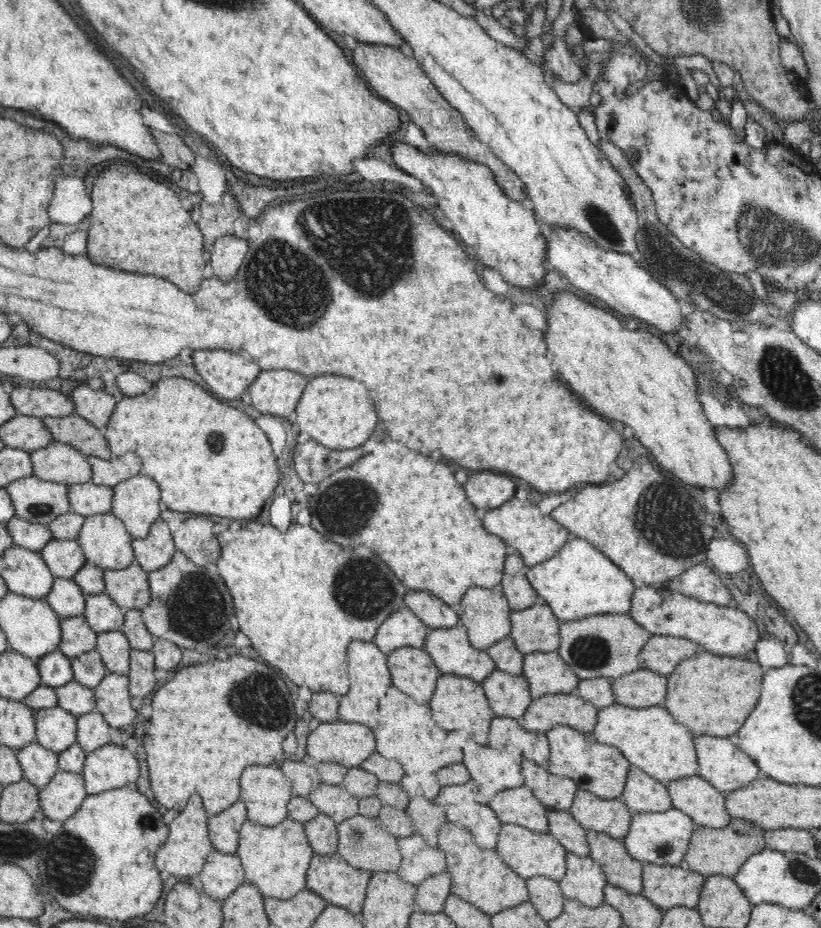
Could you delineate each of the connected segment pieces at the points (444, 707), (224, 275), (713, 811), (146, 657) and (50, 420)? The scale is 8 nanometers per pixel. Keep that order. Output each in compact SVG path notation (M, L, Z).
M442 673L436 680L436 690L428 705L432 711L432 718L445 731L464 730L478 744L488 744L491 732L490 722L492 722L494 714L481 683L466 677Z
M225 235L218 237L210 251L210 264L213 276L218 277L220 282L227 283L238 274L238 268L243 264L244 256L248 252L246 237Z
M700 775L670 780L666 788L674 809L692 817L696 826L725 828L732 819L724 805L724 794Z
M130 650L130 672L127 676L130 679L130 696L146 698L156 690L155 669L154 655L150 651Z
M78 414L70 416L42 416L44 425L52 433L53 441L74 447L87 457L109 460L113 457L102 430Z

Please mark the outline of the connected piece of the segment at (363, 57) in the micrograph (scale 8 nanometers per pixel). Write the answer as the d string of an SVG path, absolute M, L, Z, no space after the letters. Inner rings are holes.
M358 42L356 48L347 51L354 66L362 70L366 82L377 91L378 96L397 109L408 113L410 119L421 128L424 136L442 153L456 153L462 159L472 160L488 167L499 187L512 199L528 203L528 192L521 178L504 164L492 149L483 143L466 125L463 116L440 94L434 83L421 70L417 60L405 50L392 46L377 46Z

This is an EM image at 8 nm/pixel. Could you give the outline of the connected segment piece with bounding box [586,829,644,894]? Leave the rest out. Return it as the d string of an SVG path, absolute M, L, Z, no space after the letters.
M587 829L586 840L590 858L602 867L607 884L623 888L630 894L642 893L644 864L630 856L623 840L592 829Z

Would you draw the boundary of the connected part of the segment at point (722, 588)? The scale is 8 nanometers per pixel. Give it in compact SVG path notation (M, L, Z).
M705 562L675 576L669 588L699 602L728 606L733 597L719 575Z

